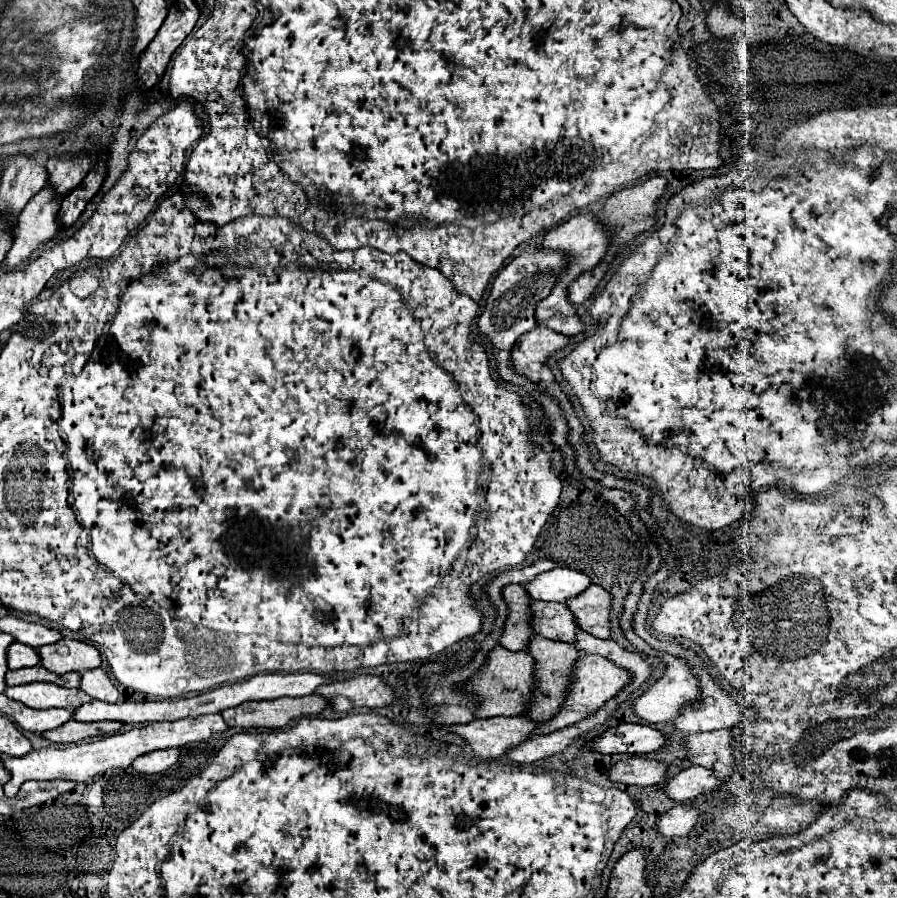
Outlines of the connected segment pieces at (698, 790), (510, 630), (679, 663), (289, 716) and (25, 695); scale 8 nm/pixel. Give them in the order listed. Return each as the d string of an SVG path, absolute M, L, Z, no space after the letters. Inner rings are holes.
M691 766L665 782L663 790L673 802L685 802L701 794L713 792L717 786L721 786L721 780L717 780L709 770L701 766Z
M509 584L503 588L503 600L507 604L507 620L499 644L507 650L523 650L529 642L529 596L525 596L521 584Z
M657 654L657 658L661 658L661 662L665 664L665 672L663 676L653 682L639 698L633 700L631 704L631 712L635 718L643 720L643 722L669 722L673 716L677 716L677 712L689 704L689 700L697 700L699 696L699 684L695 680L695 676L691 674L689 666L685 664L685 660L681 658L673 658L671 654Z
M317 696L301 698L275 698L269 702L245 702L235 708L221 712L227 726L237 726L245 730L279 730L285 728L291 720L301 716L317 716L327 708L327 702Z
M33 682L33 684L23 684L23 686L11 686L5 690L5 694L11 700L23 702L29 708L69 708L75 710L93 698L87 696L83 690L69 690L61 688L57 684L45 684L45 682Z

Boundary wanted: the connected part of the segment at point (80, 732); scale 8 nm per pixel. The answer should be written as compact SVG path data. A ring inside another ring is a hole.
M69 720L67 724L59 726L59 728L53 728L53 730L47 730L43 732L43 736L51 742L81 742L85 738L97 738L97 736L105 736L105 734L111 734L111 732L117 732L119 728L123 728L125 724L121 722L113 722L113 720L107 720L107 722L77 722L77 720Z

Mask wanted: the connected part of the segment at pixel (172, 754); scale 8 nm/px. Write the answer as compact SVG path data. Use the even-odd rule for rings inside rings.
M177 748L153 750L153 752L147 752L147 754L139 756L131 766L141 774L157 774L157 772L163 772L169 766L173 766L177 762L177 758L179 758Z

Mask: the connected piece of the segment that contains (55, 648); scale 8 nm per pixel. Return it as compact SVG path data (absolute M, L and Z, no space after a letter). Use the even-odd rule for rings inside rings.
M61 640L57 644L47 644L39 648L41 654L41 664L55 672L55 674L65 674L65 672L87 672L93 668L101 666L101 654L95 646L79 642L79 640Z

